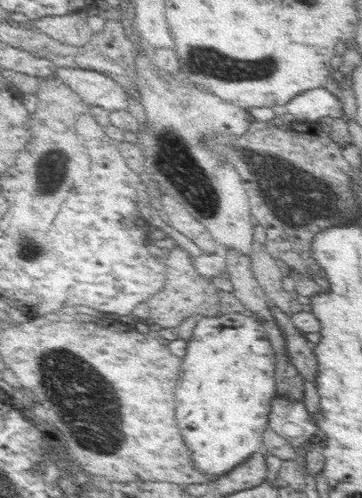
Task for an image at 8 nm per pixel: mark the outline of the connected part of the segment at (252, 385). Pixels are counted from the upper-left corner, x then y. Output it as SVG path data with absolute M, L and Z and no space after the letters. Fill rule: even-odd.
M218 313L218 316L204 316L196 324L184 356L182 374L178 378L178 396L182 398L176 398L176 416L184 442L192 452L192 462L202 462L208 466L204 471L213 481L258 452L262 442L265 442L270 402L277 394L274 368L276 357L268 335L262 324L249 313Z

